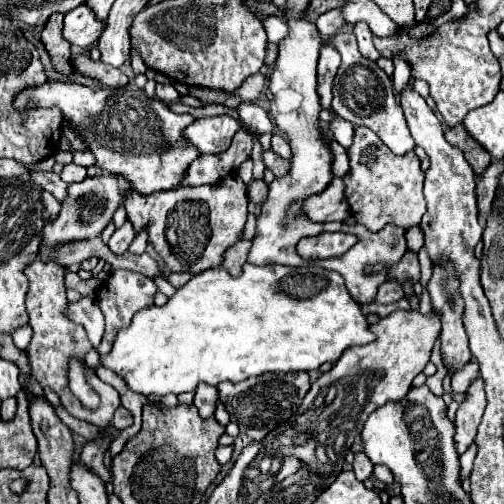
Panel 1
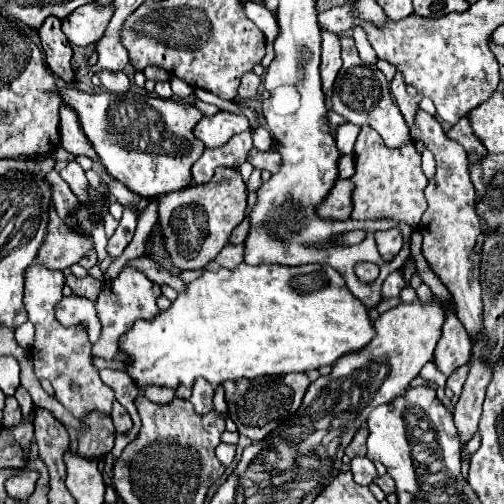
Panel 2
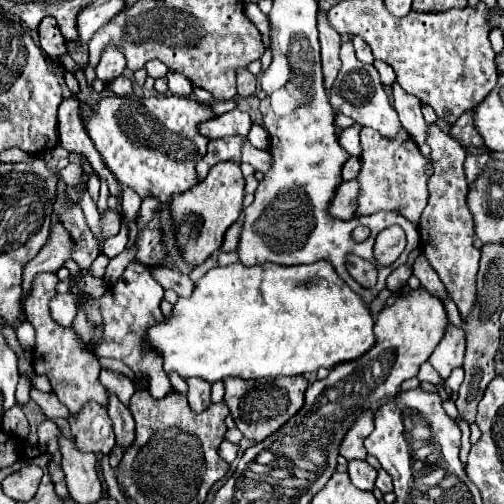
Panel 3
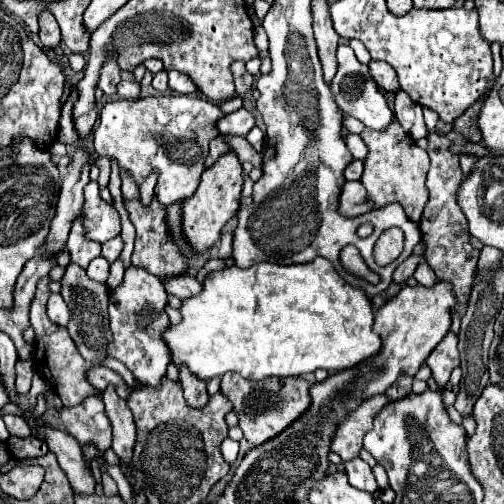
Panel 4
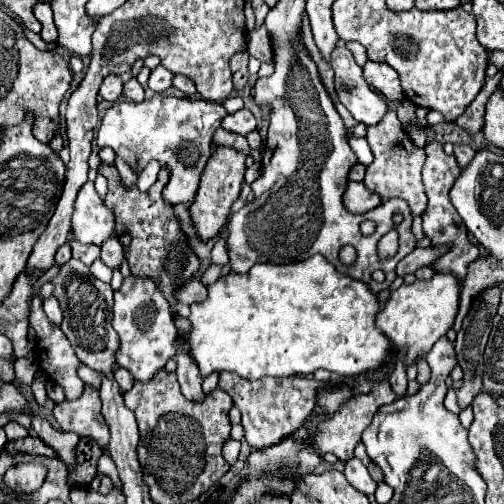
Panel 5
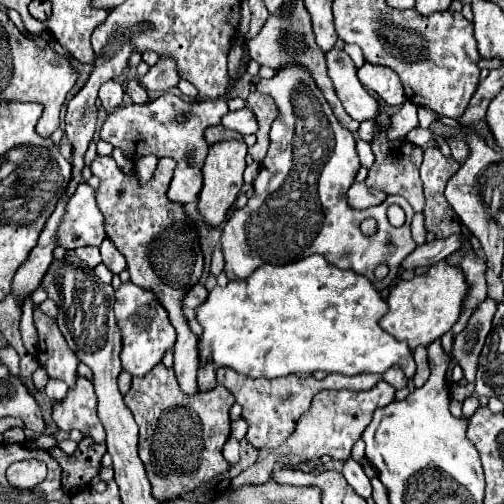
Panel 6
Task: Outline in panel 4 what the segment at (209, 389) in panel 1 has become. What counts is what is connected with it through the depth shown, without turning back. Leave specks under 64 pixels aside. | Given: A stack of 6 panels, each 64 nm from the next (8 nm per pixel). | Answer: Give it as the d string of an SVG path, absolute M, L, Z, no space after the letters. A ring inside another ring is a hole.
M182 368L180 370L180 384L182 384L184 398L190 408L204 408L204 404L208 404L210 396L206 390L206 380L200 380L194 374L190 374L186 368Z

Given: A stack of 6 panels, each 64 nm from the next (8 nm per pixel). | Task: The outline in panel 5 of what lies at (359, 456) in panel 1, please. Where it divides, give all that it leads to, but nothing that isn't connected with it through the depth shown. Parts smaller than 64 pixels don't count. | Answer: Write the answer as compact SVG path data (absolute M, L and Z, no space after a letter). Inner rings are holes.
M352 458L352 460L346 462L344 474L346 474L348 482L350 482L356 490L360 490L360 492L364 492L364 494L368 494L368 496L376 492L376 486L378 486L378 484L372 480L368 468L366 468L358 458Z

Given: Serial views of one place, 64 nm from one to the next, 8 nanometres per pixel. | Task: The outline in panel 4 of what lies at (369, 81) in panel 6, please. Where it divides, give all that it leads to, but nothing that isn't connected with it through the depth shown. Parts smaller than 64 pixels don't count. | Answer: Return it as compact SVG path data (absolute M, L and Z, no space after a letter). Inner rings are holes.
M370 62L368 64L368 68L370 68L370 72L372 72L372 76L374 76L374 80L376 80L376 84L380 86L380 88L384 88L384 90L388 90L388 92L396 92L400 86L398 86L398 78L396 78L396 72L392 72L392 68L388 66L388 64L384 64L384 62Z

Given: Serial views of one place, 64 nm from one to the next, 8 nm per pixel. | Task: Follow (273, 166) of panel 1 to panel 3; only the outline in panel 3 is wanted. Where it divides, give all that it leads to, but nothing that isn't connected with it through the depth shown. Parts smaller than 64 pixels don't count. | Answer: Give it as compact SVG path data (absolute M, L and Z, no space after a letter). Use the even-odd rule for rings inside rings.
M246 142L244 150L242 150L242 162L252 164L254 170L268 172L268 168L272 166L272 154L268 150L258 150L250 142Z

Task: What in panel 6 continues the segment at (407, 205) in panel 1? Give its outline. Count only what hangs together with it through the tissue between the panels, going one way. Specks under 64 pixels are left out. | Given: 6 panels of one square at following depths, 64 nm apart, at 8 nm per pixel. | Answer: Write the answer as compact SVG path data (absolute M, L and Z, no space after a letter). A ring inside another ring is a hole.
M380 114L376 118L376 126L378 126L378 132L374 134L374 138L370 140L370 146L374 150L374 164L372 168L368 170L368 178L366 178L366 184L370 188L378 188L382 192L386 192L388 196L390 194L400 194L404 196L410 206L414 208L414 212L422 212L424 210L424 194L422 194L422 184L420 184L420 174L418 174L418 168L422 164L422 156L424 156L424 150L420 146L414 146L412 142L408 142L406 138L398 138L396 142L388 140L388 132L390 130L390 116L388 114Z

